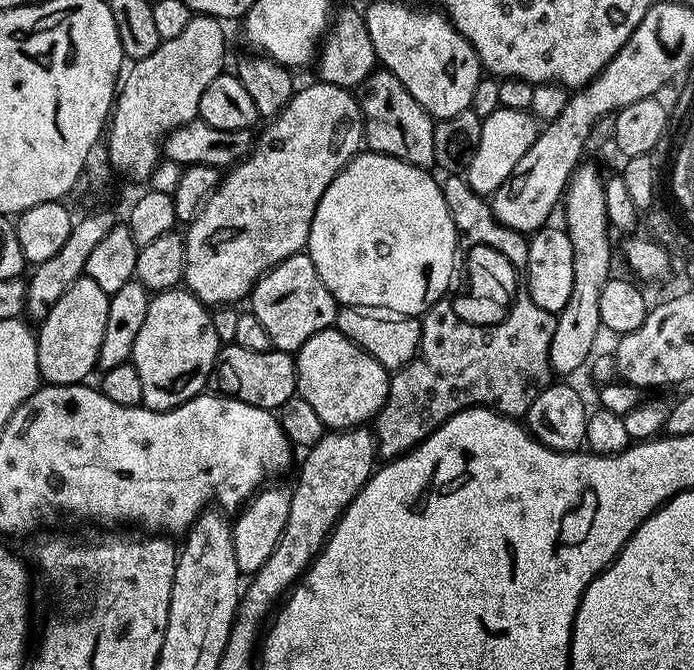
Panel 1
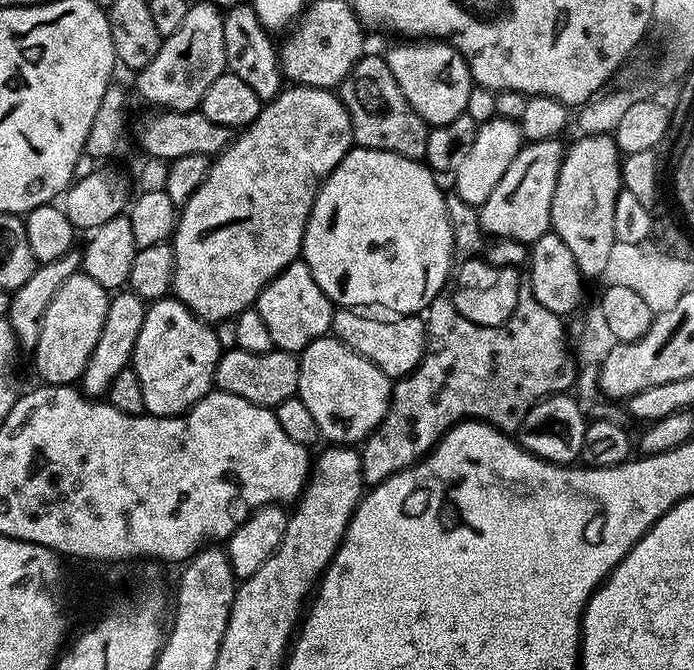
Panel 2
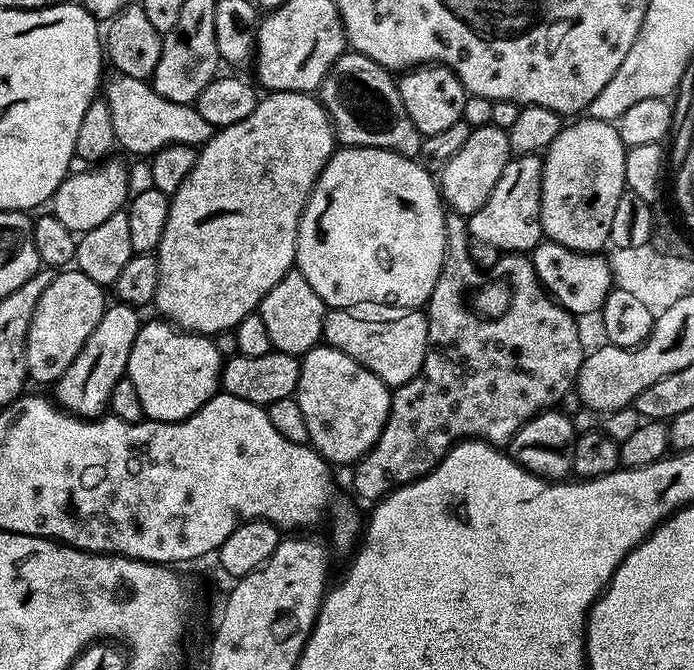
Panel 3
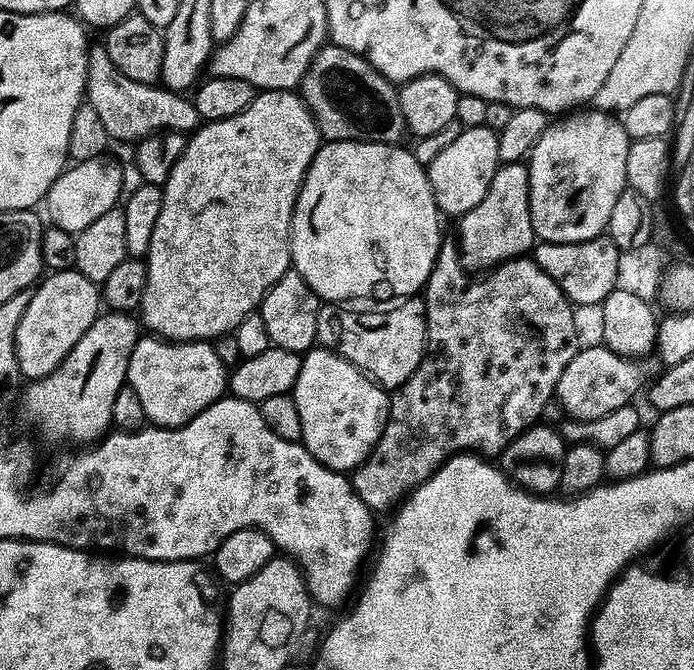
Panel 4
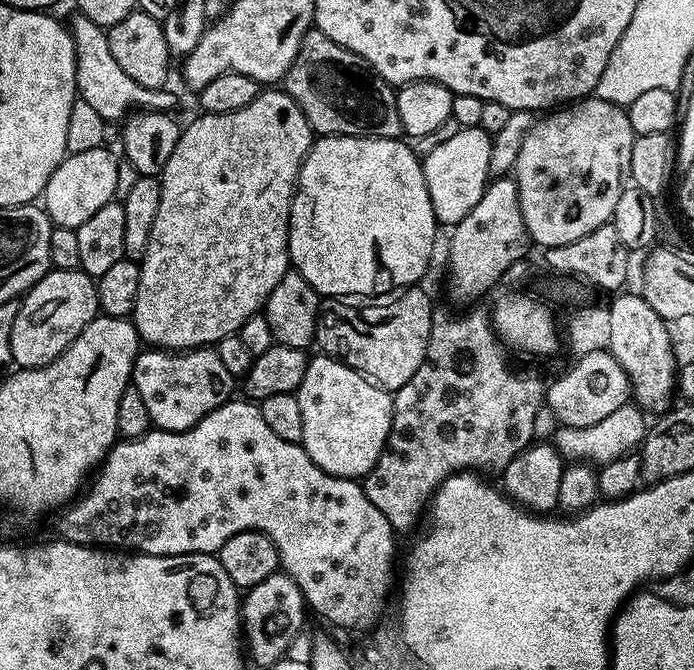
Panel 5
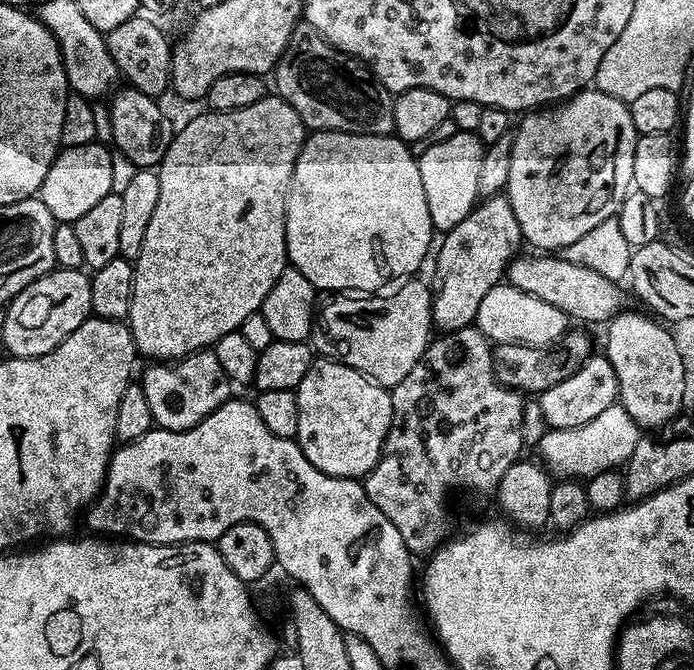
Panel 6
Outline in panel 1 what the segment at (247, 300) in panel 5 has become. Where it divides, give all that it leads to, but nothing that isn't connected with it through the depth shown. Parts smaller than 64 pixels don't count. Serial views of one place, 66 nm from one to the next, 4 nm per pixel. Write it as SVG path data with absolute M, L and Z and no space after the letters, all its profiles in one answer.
M315 82L316 84L308 84L304 89L293 91L290 102L282 109L277 116L271 117L267 121L268 124L264 129L259 129L258 135L255 137L251 152L244 157L238 164L232 165L223 173L222 179L216 185L216 189L211 192L204 205L187 225L188 232L183 233L184 245L186 246L186 266L184 267L183 287L187 291L192 292L206 306L232 306L251 293L252 288L260 280L260 277L273 268L276 264L281 264L286 258L301 255L307 249L308 235L310 234L310 226L314 222L314 210L318 210L318 202L322 198L322 194L326 194L326 186L330 186L330 182L334 182L334 178L343 170L353 156L361 151L364 144L364 116L360 113L360 101L347 88L339 88L333 84L325 84L323 82Z

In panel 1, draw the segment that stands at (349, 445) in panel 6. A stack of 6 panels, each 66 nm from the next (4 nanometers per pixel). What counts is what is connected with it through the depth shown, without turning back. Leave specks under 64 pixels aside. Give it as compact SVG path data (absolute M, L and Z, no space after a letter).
M335 327L322 330L314 334L314 338L307 340L299 352L294 356L296 362L296 391L314 411L318 418L322 418L325 429L347 430L367 425L380 411L380 407L388 397L388 381L390 379L389 369L384 368L372 357L369 352L363 352L350 338L346 338Z

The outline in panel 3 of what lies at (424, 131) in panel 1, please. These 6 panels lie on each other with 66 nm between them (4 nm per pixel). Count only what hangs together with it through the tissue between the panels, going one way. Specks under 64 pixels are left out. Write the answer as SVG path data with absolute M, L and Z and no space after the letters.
M345 50L336 59L334 66L330 66L326 78L320 83L318 99L332 119L336 139L341 145L349 148L385 148L399 156L419 157L422 137L418 126L414 126L414 122L410 120L410 114L406 114L406 106L402 106L397 77L378 62L366 58L360 52Z

